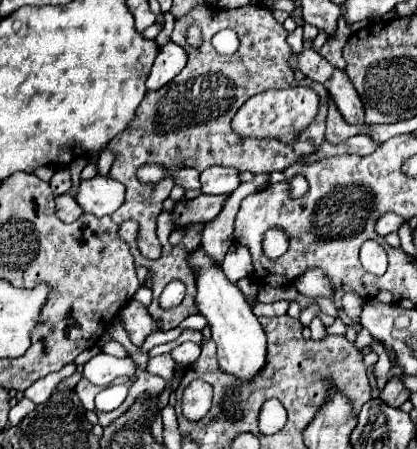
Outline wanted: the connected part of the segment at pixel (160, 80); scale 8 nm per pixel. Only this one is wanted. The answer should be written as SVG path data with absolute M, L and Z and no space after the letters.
M168 42L160 48L160 54L154 60L152 72L146 80L148 90L158 90L166 86L182 68L186 66L186 50L174 42Z

